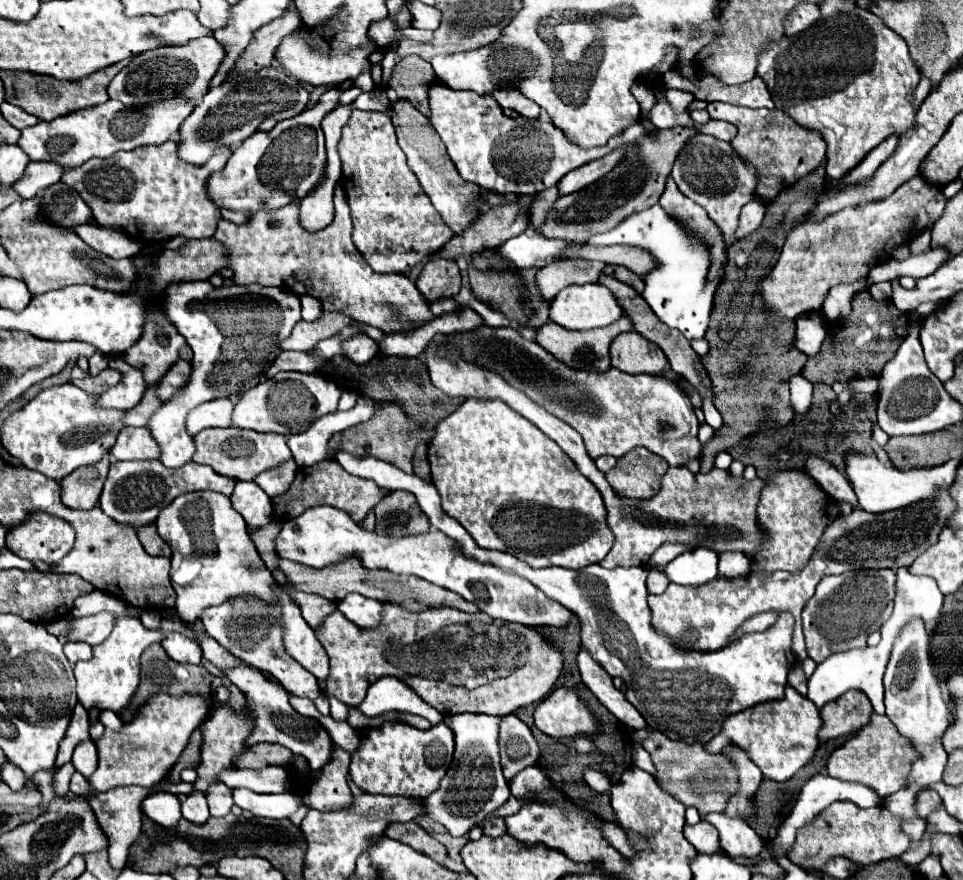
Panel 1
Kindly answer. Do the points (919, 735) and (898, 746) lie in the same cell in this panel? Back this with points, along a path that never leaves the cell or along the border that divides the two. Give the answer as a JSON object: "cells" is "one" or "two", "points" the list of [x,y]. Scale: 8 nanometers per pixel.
{"cells":"two","points":[[883,799],[904,786],[913,762],[918,758],[918,752],[913,748],[911,741],[901,736],[897,727],[894,727],[893,722],[885,715]]}

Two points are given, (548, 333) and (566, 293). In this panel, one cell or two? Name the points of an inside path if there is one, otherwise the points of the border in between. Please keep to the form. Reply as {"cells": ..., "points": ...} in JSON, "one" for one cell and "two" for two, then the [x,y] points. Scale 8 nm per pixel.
{"cells":"two","points":[[550,321],[563,328],[568,328],[570,331],[589,331],[604,328],[625,315]]}

